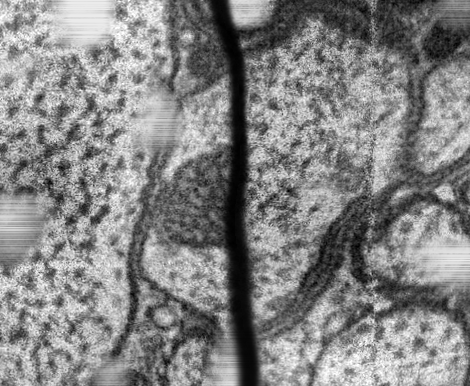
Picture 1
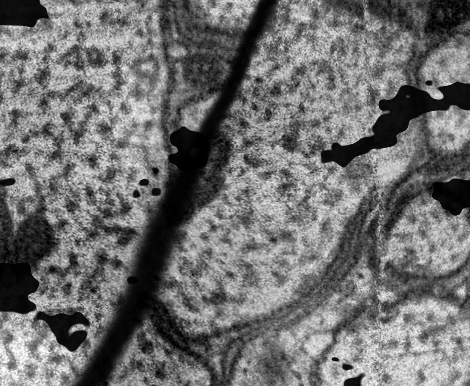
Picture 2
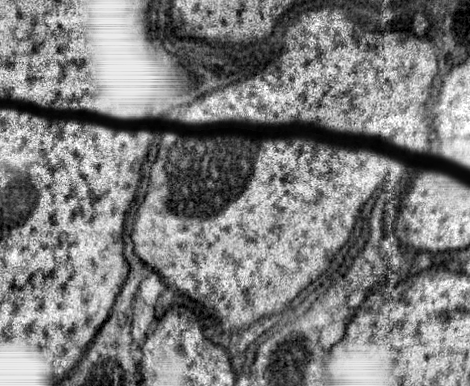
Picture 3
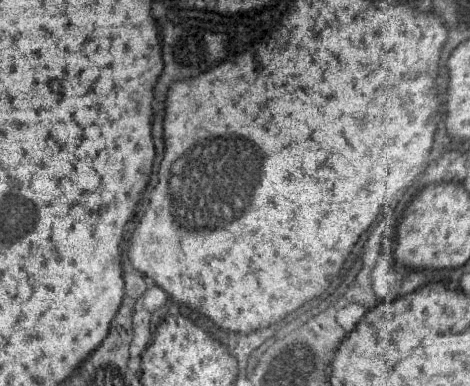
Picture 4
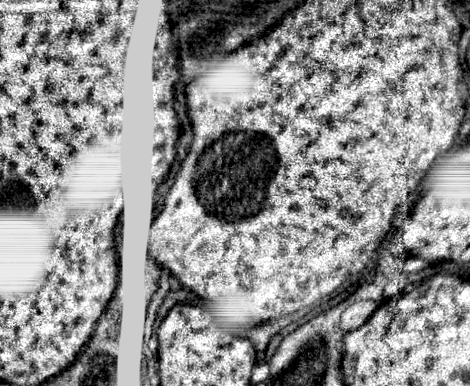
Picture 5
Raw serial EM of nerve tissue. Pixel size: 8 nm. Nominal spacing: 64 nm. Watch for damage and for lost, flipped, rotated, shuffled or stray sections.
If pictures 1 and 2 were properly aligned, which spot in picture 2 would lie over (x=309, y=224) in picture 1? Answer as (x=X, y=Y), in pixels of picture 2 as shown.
(x=325, y=215)

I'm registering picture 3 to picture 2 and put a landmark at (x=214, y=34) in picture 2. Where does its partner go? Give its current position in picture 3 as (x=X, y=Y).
(x=193, y=49)

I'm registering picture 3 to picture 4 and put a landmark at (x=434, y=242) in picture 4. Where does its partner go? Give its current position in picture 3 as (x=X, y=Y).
(x=438, y=218)

